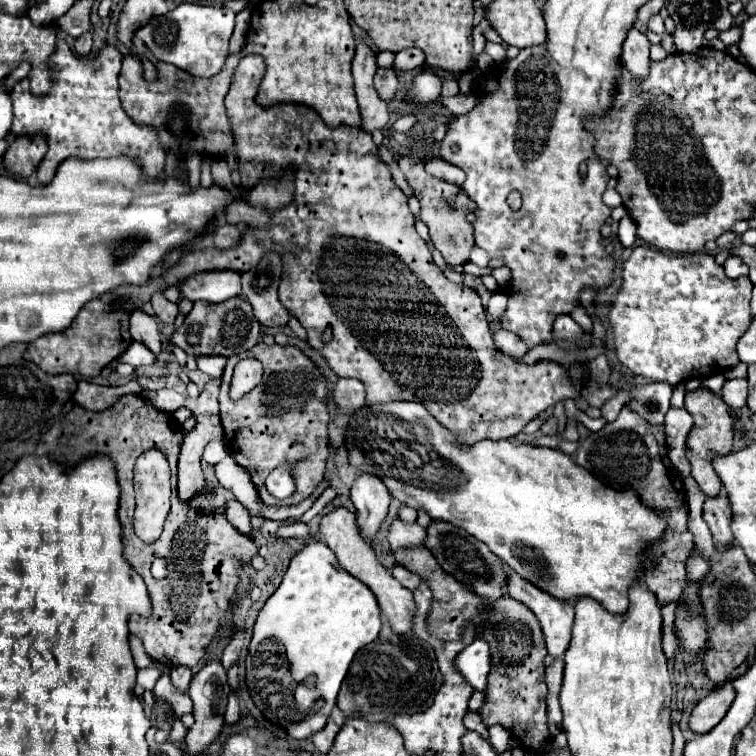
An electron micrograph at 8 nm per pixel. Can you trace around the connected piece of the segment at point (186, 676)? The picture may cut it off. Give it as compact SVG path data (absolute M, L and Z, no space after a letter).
M178 666L178 668L172 670L172 682L174 682L174 686L176 686L180 692L186 692L186 690L188 690L190 678L192 678L192 670L186 668L186 666Z

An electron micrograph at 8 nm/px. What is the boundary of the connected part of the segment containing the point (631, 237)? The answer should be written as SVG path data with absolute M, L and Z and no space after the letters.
M624 216L624 218L620 220L620 224L618 224L618 240L620 240L620 244L622 244L624 248L630 248L630 246L634 244L634 240L636 240L634 222L632 222L628 216Z

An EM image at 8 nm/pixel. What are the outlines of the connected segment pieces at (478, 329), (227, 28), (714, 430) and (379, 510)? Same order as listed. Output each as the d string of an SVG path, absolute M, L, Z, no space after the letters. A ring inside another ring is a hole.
M260 56L242 58L226 96L226 112L232 124L234 146L238 152L238 170L242 174L242 186L250 188L260 178L276 178L286 166L294 166L298 178L290 208L270 214L272 226L262 230L252 228L250 232L242 234L242 244L238 248L206 248L186 252L176 266L164 272L164 276L152 278L146 288L120 288L110 296L100 296L88 302L66 330L40 336L38 340L34 340L34 344L28 344L24 358L38 364L44 372L68 372L80 378L98 376L100 370L116 360L132 342L128 334L130 310L142 308L146 302L150 302L150 296L156 290L176 286L192 272L246 272L260 264L260 260L268 252L276 250L284 266L280 302L302 322L312 348L320 350L320 354L328 360L328 364L340 378L358 378L364 382L368 404L416 400L424 404L426 410L448 430L452 430L462 442L472 444L482 438L514 438L538 414L552 410L556 402L568 398L576 400L580 396L582 384L570 380L566 366L552 360L524 364L520 358L508 356L494 346L478 292L468 286L450 282L434 264L426 242L414 228L414 216L408 210L406 196L392 180L388 166L380 160L378 146L372 142L372 136L362 128L352 128L346 124L330 128L318 112L304 104L260 106L254 96L262 76L264 60ZM114 296L130 298L132 304L126 310L114 308ZM328 328L332 330L332 340L324 342L322 334Z
M180 4L168 14L150 20L146 26L134 32L152 54L162 60L178 66L180 70L190 72L198 78L210 78L220 72L226 56L228 56L228 40L234 30L234 12L230 8L216 6L198 6L198 4Z
M696 388L692 392L686 392L684 408L694 418L694 426L692 426L692 430L688 432L688 438L686 438L686 458L688 458L690 468L692 468L692 478L698 482L700 490L706 496L716 496L722 488L722 482L718 480L718 476L710 468L710 460L718 452L732 452L734 418L730 414L728 406L722 402L722 398L718 394L714 394L712 390L708 390L708 388Z
M360 474L352 484L350 497L357 510L356 520L360 534L366 540L372 540L388 516L392 498L386 492L386 486L376 476Z

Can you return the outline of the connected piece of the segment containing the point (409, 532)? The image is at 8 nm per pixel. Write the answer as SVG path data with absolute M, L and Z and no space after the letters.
M394 520L390 526L388 542L392 550L418 548L418 546L424 546L424 540L426 540L426 528L418 524L404 524L402 520Z

